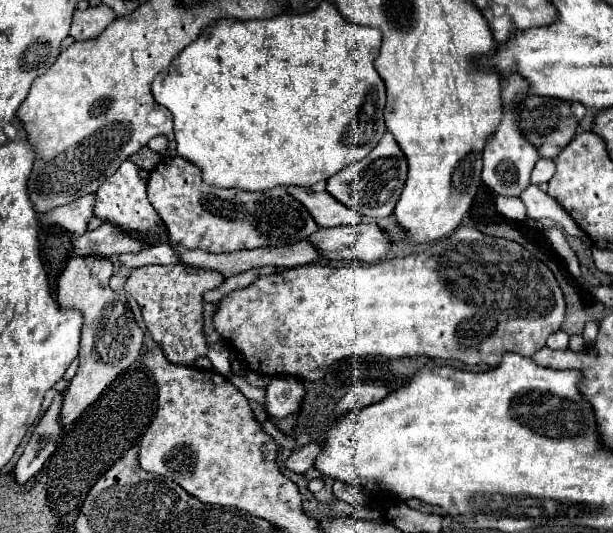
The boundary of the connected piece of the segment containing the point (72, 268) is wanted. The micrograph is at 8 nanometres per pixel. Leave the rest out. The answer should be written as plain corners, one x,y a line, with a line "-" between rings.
74,257
66,263
64,273
58,279
58,305
62,309
80,311
84,319
78,355
80,367
64,391
64,401
58,417
62,431
66,431
90,407
90,399
84,399
84,395
102,395
104,389
138,359
144,345
144,333
136,325
126,297
114,293
108,287
110,275
112,261
82,261
82,257

